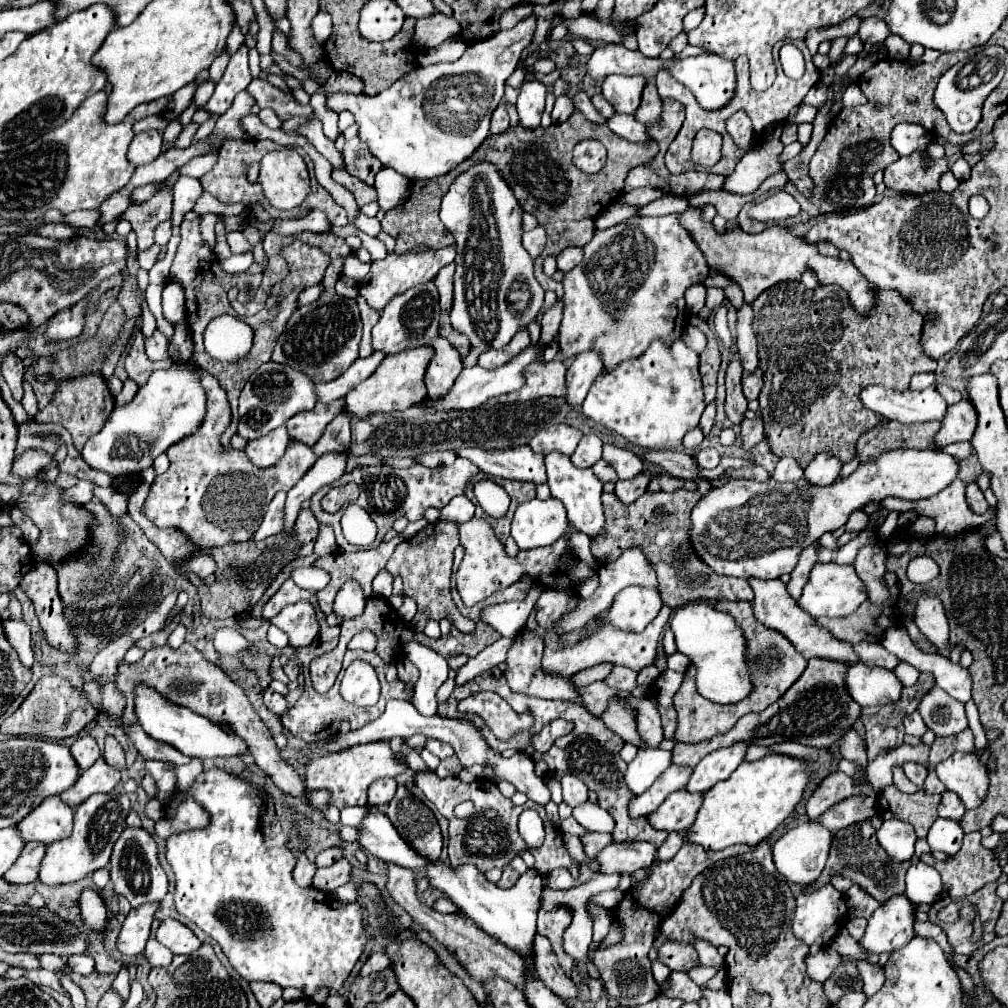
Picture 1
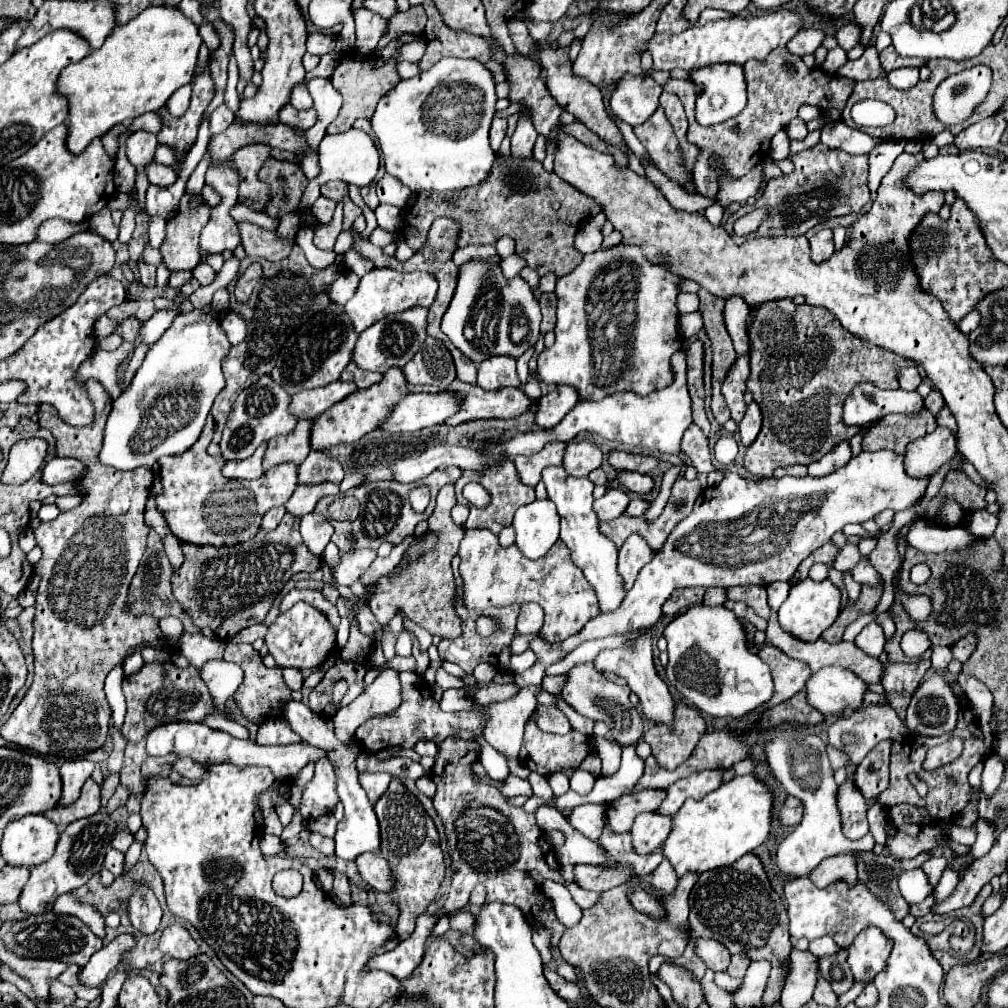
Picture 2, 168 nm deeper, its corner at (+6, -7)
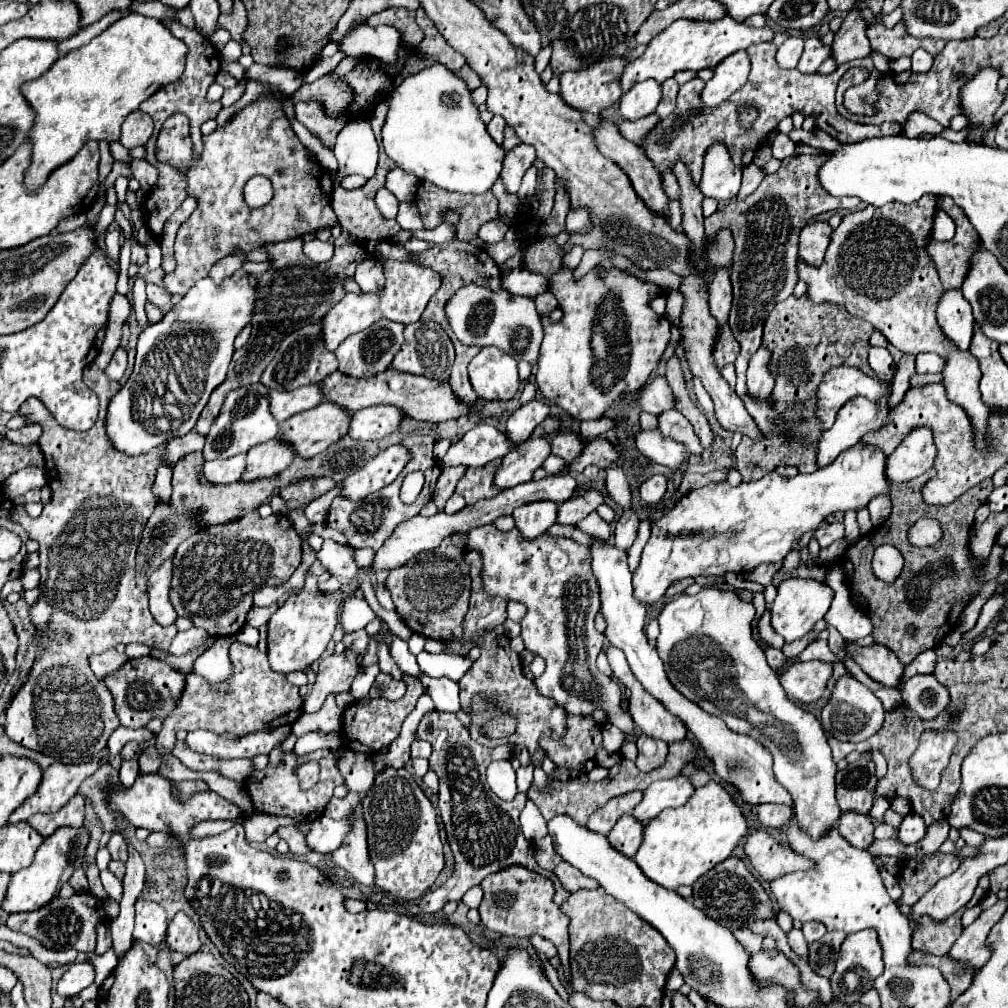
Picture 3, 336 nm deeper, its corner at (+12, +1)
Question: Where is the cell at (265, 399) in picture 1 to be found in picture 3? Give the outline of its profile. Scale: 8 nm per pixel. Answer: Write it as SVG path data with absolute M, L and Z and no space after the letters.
M256 382L256 384L240 386L238 390L230 390L226 394L222 410L220 410L216 422L210 428L208 438L206 438L206 446L202 450L206 460L230 458L230 456L236 456L240 452L246 452L248 448L252 448L252 446L256 446L260 442L276 438L280 426L278 426L276 418L270 412L268 392L270 392L270 388L266 388L260 382Z

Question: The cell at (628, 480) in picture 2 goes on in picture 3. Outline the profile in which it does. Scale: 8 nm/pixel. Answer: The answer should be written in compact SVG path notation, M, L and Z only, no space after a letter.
M654 474L650 476L648 480L644 480L640 484L640 498L648 504L654 504L654 502L660 502L666 494L666 476L662 474Z

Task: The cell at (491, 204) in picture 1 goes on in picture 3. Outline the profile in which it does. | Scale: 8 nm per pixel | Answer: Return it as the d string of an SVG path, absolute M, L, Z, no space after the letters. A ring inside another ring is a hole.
M470 282L466 286L462 286L448 302L446 302L446 318L450 328L454 330L456 338L464 344L464 346L496 346L500 350L504 350L506 354L514 356L516 360L526 360L526 362L536 362L538 360L538 350L540 350L540 342L542 342L542 320L540 314L536 312L534 300L526 298L526 296L514 296L506 290L490 290L486 286L480 286L476 282ZM518 328L526 328L530 332L530 340L532 340L532 350L514 350L512 342L516 338L516 330Z

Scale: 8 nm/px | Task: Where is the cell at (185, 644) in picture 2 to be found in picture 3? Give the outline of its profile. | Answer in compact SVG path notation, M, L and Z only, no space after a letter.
M96 364L84 368L84 382L90 390L96 392L100 400L98 420L88 432L72 432L68 428L60 428L52 414L48 414L46 406L36 398L28 398L20 406L20 412L28 414L28 422L38 422L44 428L38 446L42 448L46 458L46 476L52 488L52 502L44 506L38 518L30 518L20 506L14 506L12 514L12 518L28 532L28 536L38 540L40 544L40 596L30 606L30 622L40 634L40 654L36 656L26 682L12 696L12 702L6 708L4 732L10 740L30 750L64 760L92 758L102 748L106 748L110 734L120 724L114 714L114 698L110 690L104 686L104 682L94 678L90 670L90 656L102 654L110 648L116 648L118 644L132 642L168 650L178 632L176 624L164 628L152 618L148 610L148 594L140 592L134 582L136 548L140 544L144 522L150 518L158 502L150 486L154 482L156 468L162 464L160 456L164 452L164 446L136 458L118 454L118 450L114 450L106 438L104 418L106 406L110 398L120 390L120 384L108 380Z

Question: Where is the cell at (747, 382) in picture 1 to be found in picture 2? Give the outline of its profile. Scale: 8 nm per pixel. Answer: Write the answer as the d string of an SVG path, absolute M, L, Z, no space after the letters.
M742 354L734 360L730 366L724 382L722 382L722 396L726 400L726 406L730 408L730 418L740 424L746 402L744 402L744 390L746 390L746 378L750 374L750 358L748 354Z

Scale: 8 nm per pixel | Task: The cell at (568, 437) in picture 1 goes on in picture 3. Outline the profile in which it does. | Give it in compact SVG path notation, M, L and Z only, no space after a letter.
M546 438L528 440L520 446L520 450L510 452L500 468L496 470L496 486L510 488L532 480L532 474L536 468L542 466L542 462L550 456L550 442Z

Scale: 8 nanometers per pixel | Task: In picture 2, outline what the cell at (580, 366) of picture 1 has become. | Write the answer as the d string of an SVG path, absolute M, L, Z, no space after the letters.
M556 386L536 404L534 424L540 428L554 428L578 404L578 394L572 386Z

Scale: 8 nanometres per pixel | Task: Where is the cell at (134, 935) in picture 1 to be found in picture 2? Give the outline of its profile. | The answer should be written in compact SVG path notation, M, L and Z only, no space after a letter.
M122 934L114 942L110 942L102 950L98 950L90 958L90 962L80 970L80 974L78 974L80 984L88 986L88 988L102 986L102 982L108 978L108 972L112 972L122 962L126 952L132 950L134 946L136 946L136 940L130 934Z

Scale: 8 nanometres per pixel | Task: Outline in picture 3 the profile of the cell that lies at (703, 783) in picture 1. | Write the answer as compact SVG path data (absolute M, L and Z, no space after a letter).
M680 774L676 778L658 780L644 790L644 798L634 808L632 814L636 814L640 822L650 822L664 808L676 808L680 804L686 804L692 794L694 794L694 786L690 782L690 776Z

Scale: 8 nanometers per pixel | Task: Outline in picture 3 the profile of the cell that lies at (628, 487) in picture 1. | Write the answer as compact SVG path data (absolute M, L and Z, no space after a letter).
M588 490L582 496L572 496L566 502L558 504L558 522L560 524L578 524L584 520L590 512L596 512L596 508L604 504L604 494L598 490Z

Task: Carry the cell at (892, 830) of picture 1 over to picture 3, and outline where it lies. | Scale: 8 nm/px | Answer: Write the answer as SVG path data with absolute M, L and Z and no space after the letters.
M910 812L910 814L904 818L904 822L900 824L900 828L898 828L898 840L900 840L902 844L910 846L910 844L920 842L924 836L926 836L926 824L924 824L922 816Z

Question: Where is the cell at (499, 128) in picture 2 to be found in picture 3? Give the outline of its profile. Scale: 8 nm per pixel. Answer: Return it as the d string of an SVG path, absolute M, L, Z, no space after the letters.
M494 116L490 122L488 122L488 134L492 136L492 140L496 142L496 144L502 144L502 130L504 130L504 118L500 118L500 116Z

